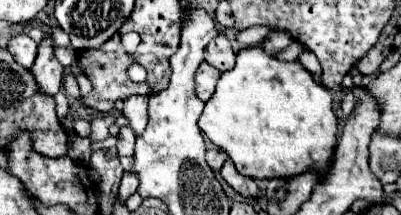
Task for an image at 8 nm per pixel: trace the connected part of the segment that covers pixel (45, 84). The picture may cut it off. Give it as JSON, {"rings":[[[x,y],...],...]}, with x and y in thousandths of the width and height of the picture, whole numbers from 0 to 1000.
{"rings":[[[115,153],[110,191],[95,219],[90,293],[75,321],[80,349],[85,349],[85,367],[90,367],[90,386],[95,386],[100,433],[125,442],[125,451],[135,451],[150,423],[155,330],[160,330],[160,312],[145,293],[145,274],[135,265],[130,237],[135,237],[130,228],[130,172]]]}

